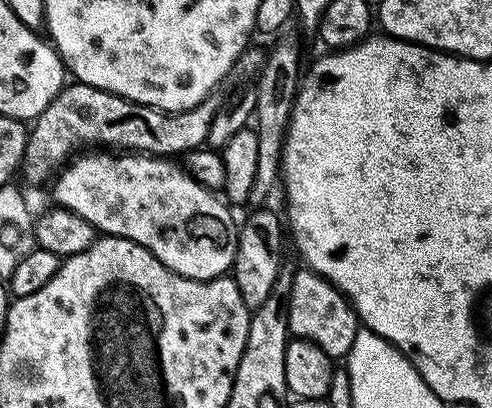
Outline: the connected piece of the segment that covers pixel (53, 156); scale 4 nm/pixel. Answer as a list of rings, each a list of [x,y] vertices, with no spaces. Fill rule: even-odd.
[[[65,83],[64,87],[60,89],[60,93],[54,98],[54,102],[50,102],[50,106],[46,106],[46,110],[42,110],[42,114],[37,116],[31,125],[28,134],[28,145],[24,151],[22,176],[24,172],[24,180],[28,184],[46,183],[45,185],[47,185],[57,175],[58,169],[69,163],[73,154],[79,153],[81,150],[91,149],[93,146],[99,146],[104,150],[119,150],[120,152],[165,158],[183,157],[194,149],[203,148],[207,145],[210,124],[214,122],[214,116],[218,114],[218,110],[226,102],[225,97],[219,95],[208,96],[201,104],[185,112],[163,112],[154,106],[130,102],[118,94],[98,90],[89,84]]]

